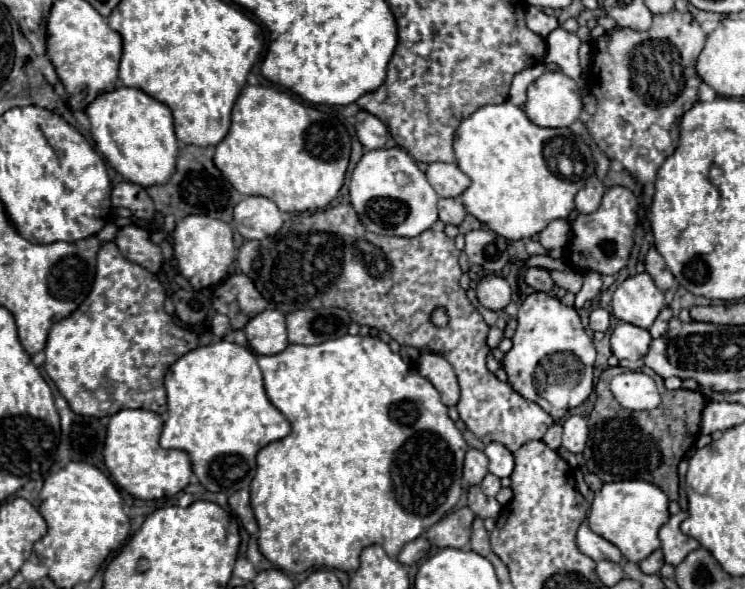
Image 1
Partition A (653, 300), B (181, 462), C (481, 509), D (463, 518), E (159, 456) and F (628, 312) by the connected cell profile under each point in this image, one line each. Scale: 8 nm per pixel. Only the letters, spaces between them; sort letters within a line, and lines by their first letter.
A F
B E
C
D

